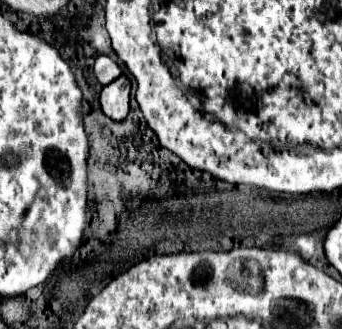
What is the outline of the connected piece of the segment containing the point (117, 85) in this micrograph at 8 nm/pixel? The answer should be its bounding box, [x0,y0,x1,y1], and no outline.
[100,74,130,120]

